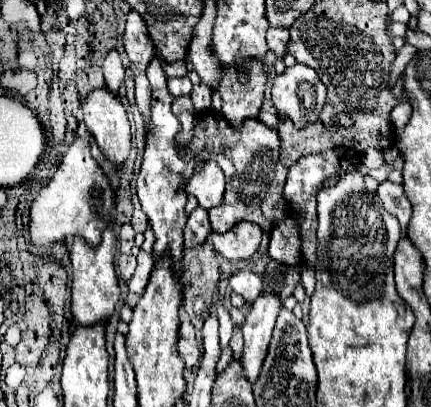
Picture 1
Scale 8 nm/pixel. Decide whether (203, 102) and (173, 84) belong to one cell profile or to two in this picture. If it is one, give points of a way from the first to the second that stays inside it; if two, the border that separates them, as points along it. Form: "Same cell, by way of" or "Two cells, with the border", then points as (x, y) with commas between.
Two cells, with the border (187, 76), (192, 80), (193, 83), (193, 89), (190, 93), (190, 96)

